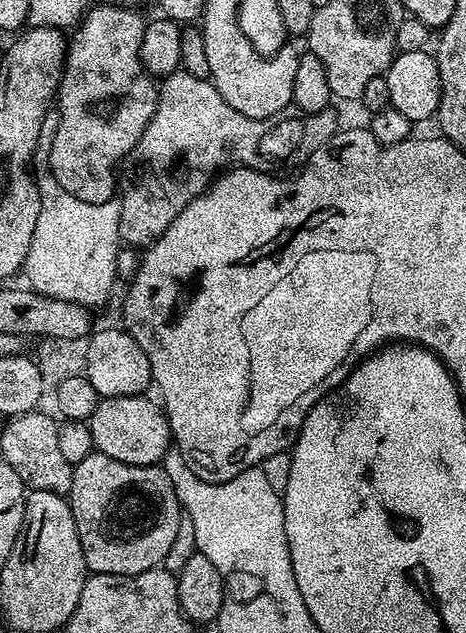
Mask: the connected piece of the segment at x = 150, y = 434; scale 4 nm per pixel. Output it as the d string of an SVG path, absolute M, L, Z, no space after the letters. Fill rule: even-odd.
M140 394L122 398L102 397L88 421L94 451L111 456L111 460L123 460L123 464L158 465L171 449L171 435L164 409L154 402L149 396Z

